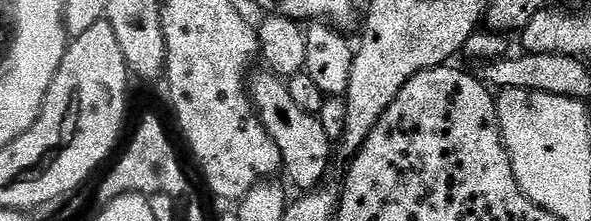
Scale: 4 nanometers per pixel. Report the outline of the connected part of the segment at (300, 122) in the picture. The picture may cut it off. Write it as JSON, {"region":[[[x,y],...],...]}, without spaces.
{"region":[[[255,74],[249,80],[248,98],[258,113],[258,120],[262,122],[272,141],[276,141],[276,149],[280,149],[285,174],[290,174],[290,179],[299,187],[299,192],[315,190],[325,180],[322,178],[330,167],[332,140],[328,133],[324,133],[324,125],[319,116],[304,113],[304,109],[298,108],[296,101],[292,101],[289,86],[279,76],[265,74]]]}

